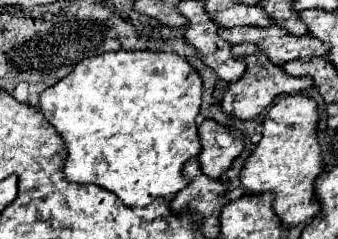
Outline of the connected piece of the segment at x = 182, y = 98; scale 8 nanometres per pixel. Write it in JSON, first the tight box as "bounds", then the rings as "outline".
{"bounds":[37,51,201,207],"outline":[[[109,51],[109,53],[101,53],[97,57],[91,57],[91,59],[83,59],[65,79],[61,79],[53,87],[45,89],[39,95],[39,105],[37,105],[37,109],[45,115],[45,119],[57,129],[57,133],[65,141],[65,147],[67,147],[67,157],[65,157],[65,165],[63,165],[65,179],[71,183],[99,185],[99,187],[115,193],[127,207],[145,207],[157,197],[171,201],[175,193],[185,189],[185,185],[189,181],[183,179],[181,167],[187,159],[197,157],[201,151],[201,147],[199,147],[201,143],[199,143],[199,135],[197,135],[197,123],[195,123],[199,107],[201,107],[201,79],[195,73],[195,69],[185,61],[185,57],[179,57],[173,53],[153,53],[153,51]]]}

